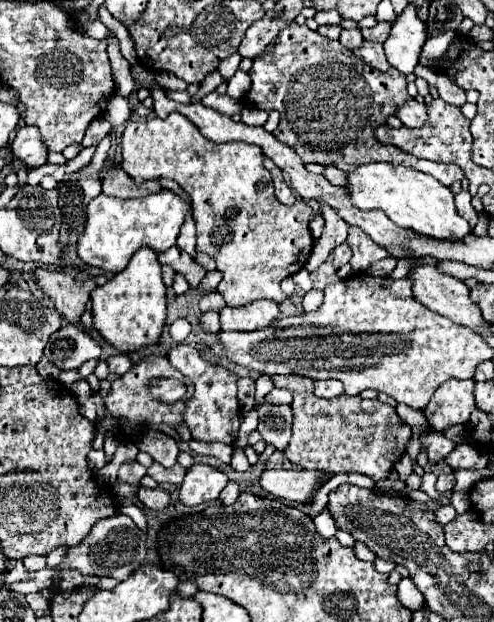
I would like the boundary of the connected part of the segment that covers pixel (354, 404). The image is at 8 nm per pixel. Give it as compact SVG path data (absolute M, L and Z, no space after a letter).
M273 376L277 388L293 390L293 436L285 456L305 470L357 472L379 482L387 478L393 464L403 456L411 438L411 428L405 426L395 408L359 396L337 396L323 400L313 394L313 380L305 376Z

